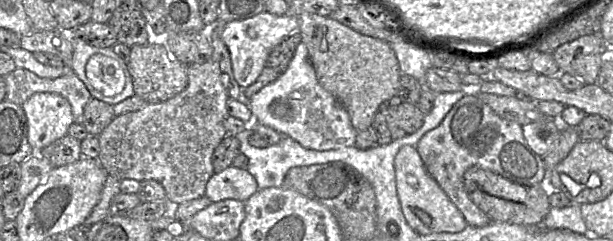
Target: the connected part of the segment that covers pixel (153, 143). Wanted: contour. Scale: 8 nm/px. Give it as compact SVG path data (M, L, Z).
M212 59L204 63L188 65L188 85L174 97L158 103L148 103L140 110L118 116L97 136L100 152L98 162L107 174L119 180L155 180L162 184L166 200L177 206L183 202L205 195L206 185L215 173L212 155L221 140L227 135L224 120L228 115L228 91L219 66Z

